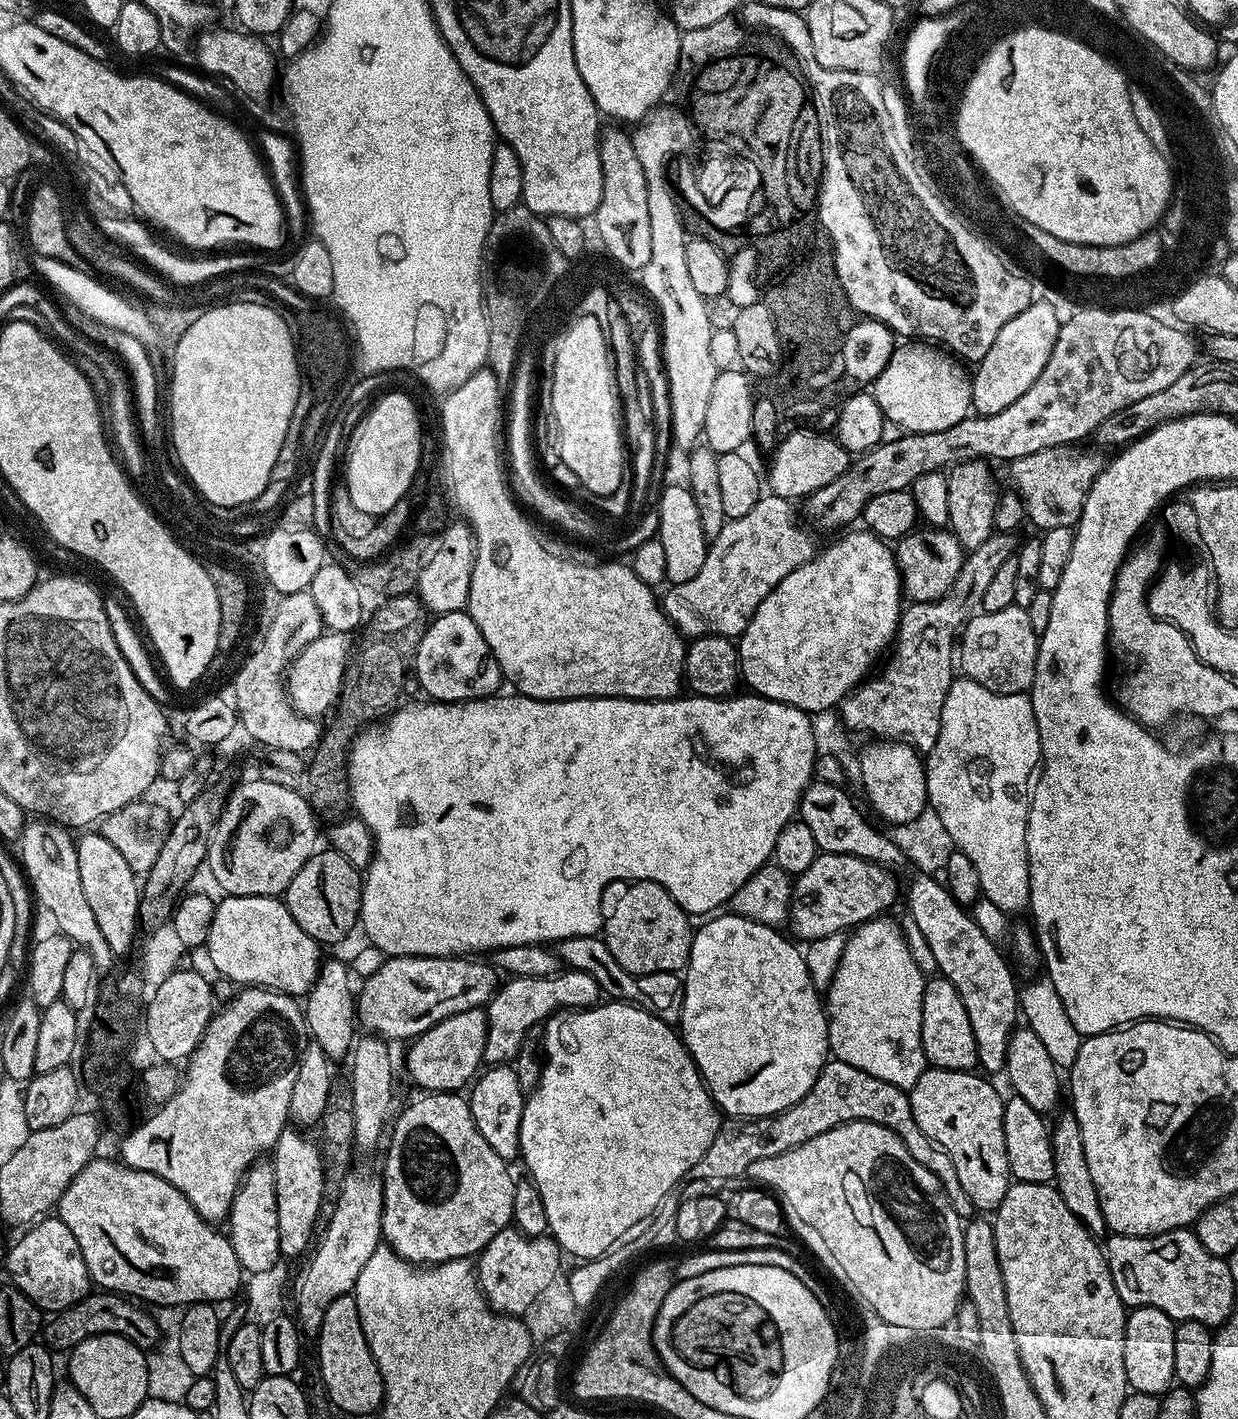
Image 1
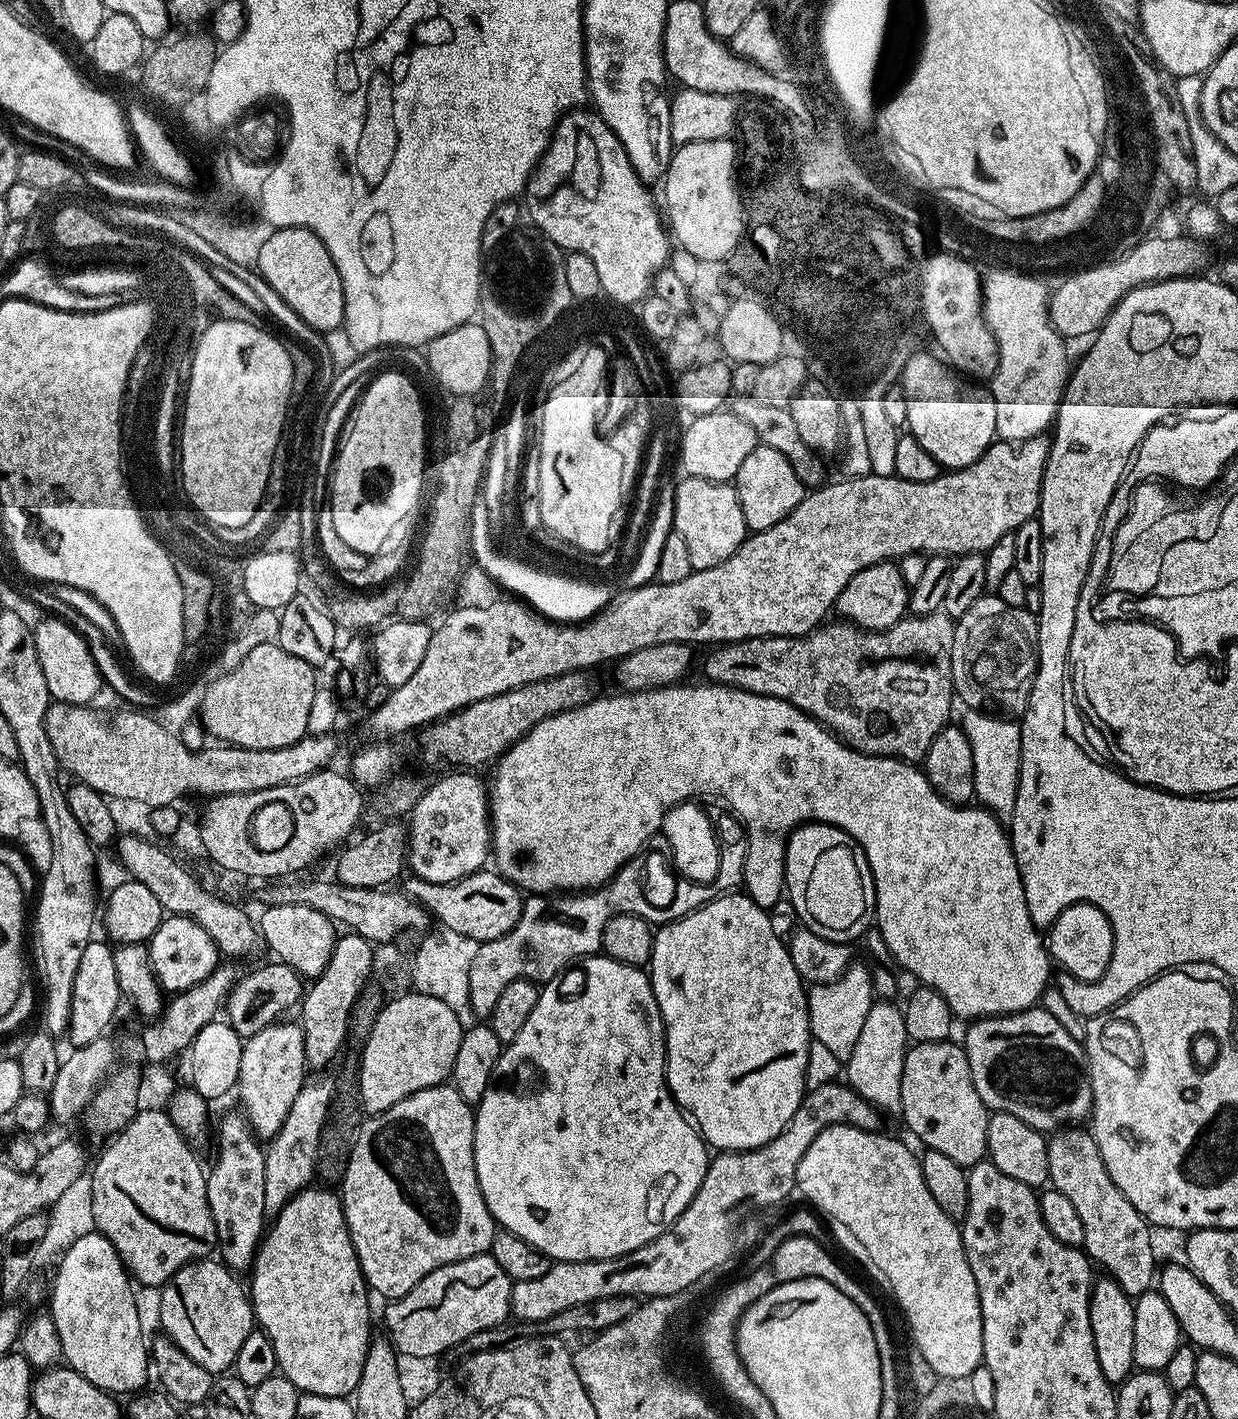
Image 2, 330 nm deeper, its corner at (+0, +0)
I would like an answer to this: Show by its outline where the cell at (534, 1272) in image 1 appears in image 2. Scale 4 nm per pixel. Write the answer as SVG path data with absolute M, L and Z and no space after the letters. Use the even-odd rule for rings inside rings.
M490 1254L442 1266L426 1274L414 1290L387 1305L384 1312L387 1339L399 1354L440 1358L447 1348L463 1345L465 1340L487 1328L500 1328L503 1320L509 1319L513 1283Z

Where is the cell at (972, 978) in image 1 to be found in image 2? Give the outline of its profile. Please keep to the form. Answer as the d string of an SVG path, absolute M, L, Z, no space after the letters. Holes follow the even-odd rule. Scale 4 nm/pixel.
M1042 1007L1027 1008L1025 1012L1012 1012L1008 1016L986 1016L978 1020L971 1021L967 1025L968 1028L964 1032L964 1040L962 1039L962 1047L966 1058L970 1062L970 1074L974 1078L974 1090L978 1090L978 1098L982 1098L982 1102L992 1112L1005 1112L1006 1114L1014 1114L1014 1118L1022 1118L1022 1122L1026 1122L1026 1126L1034 1126L1039 1132L1051 1134L1065 1126L1080 1126L1085 1123L1092 1115L1092 1092L1091 1083L1088 1080L1085 1061L1085 1045L1081 1041L1070 1038L1068 1033L1062 1026L1062 1022L1058 1022L1058 1018L1054 1018L1050 1014L1046 1014L1046 1010Z

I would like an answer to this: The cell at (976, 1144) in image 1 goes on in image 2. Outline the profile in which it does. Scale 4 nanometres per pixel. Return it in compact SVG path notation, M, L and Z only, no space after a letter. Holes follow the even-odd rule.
M951 1039L938 1042L922 1042L912 1044L904 1056L902 1066L902 1090L900 1091L899 1111L904 1112L904 1120L908 1128L921 1140L925 1149L946 1154L946 1158L954 1158L966 1170L979 1164L988 1155L986 1142L986 1126L990 1110L978 1098L978 1090L974 1090L974 1078L970 1074L970 1062L966 1058L963 1047L959 1043L952 1044Z

